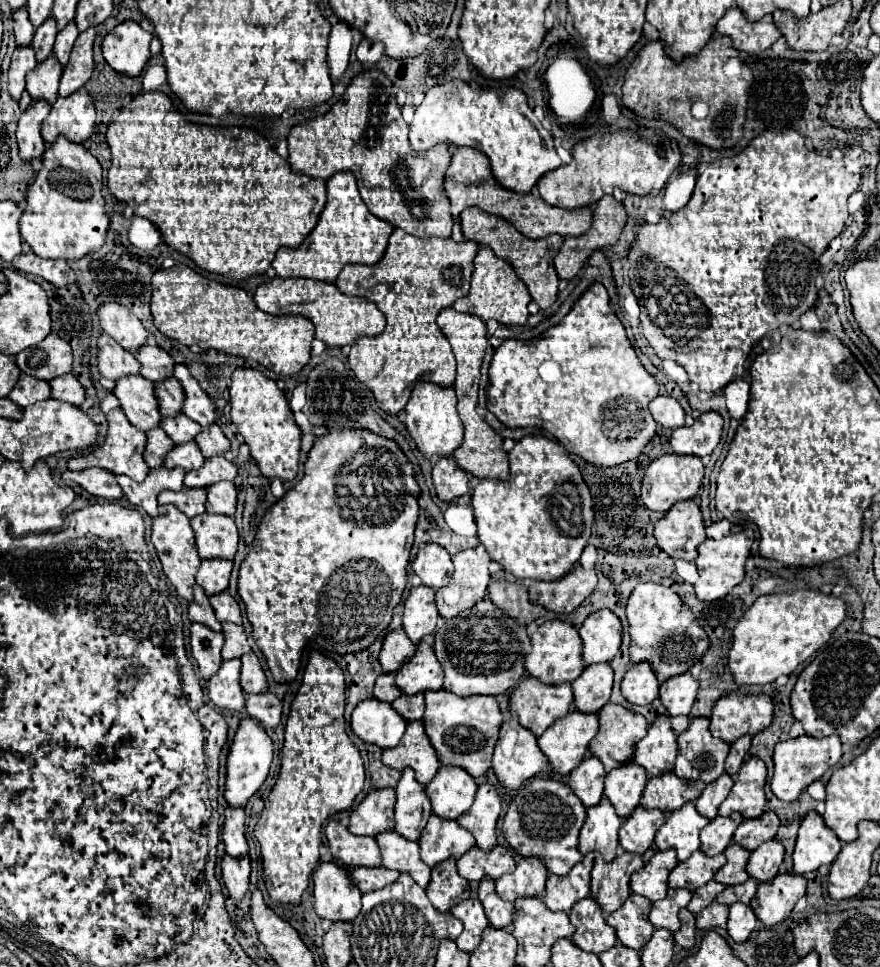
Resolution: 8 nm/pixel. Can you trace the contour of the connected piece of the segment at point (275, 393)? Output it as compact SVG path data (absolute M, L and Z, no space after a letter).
M252 368L234 370L230 386L230 420L236 424L238 432L248 444L262 476L270 480L280 478L284 482L296 478L300 456L300 428L294 422L294 414L288 408L284 392L278 390L274 380Z

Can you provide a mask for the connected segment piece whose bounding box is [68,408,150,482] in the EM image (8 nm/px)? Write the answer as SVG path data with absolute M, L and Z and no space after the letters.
M120 408L108 412L106 420L108 420L108 434L106 434L104 444L100 448L96 448L94 452L86 454L86 456L76 456L76 458L68 460L68 468L70 470L84 470L84 468L90 468L90 466L98 466L98 468L104 468L104 470L108 470L112 474L126 474L126 476L142 482L146 478L148 470L150 470L146 466L144 458L142 458L144 444L146 444L146 434L138 432L138 428L134 428L126 420L126 416L124 416L124 412Z

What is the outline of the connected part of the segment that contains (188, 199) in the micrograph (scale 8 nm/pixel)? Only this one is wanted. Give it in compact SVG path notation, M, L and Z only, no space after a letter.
M142 92L138 94L132 102L123 108L129 110L127 119L117 120L108 126L106 138L112 150L112 164L108 168L108 192L118 200L124 202L132 208L134 216L146 218L150 220L162 234L162 240L176 252L188 256L190 260L194 260L202 270L206 272L214 272L214 274L222 274L222 276L230 276L234 280L244 280L250 276L260 276L266 274L266 270L270 268L276 252L280 248L296 248L304 242L304 238L314 230L318 216L326 204L326 184L324 180L312 180L304 174L294 174L290 164L284 162L276 150L268 144L268 140L264 136L260 136L258 132L250 130L250 128L210 128L210 126L194 126L184 122L184 116L174 112L174 108L170 106L170 98L162 92Z

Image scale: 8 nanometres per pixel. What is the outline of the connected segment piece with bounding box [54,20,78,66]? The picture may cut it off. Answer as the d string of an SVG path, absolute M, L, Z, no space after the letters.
M72 20L64 30L60 30L58 36L56 36L54 54L56 54L56 58L60 60L62 66L68 64L68 56L70 56L70 50L72 50L72 44L74 44L76 36L78 36L78 28L76 28L74 20Z

